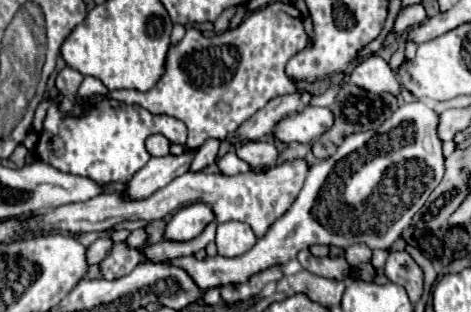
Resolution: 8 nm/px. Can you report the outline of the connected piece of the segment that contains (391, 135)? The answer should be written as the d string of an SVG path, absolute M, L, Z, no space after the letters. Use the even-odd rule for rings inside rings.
M422 101L400 105L388 123L376 131L350 135L332 157L310 167L306 183L292 207L248 253L234 259L206 257L202 261L196 257L180 257L170 263L186 269L204 291L226 283L244 283L270 265L284 265L294 259L298 251L308 249L314 243L342 249L364 243L372 251L386 251L400 239L402 229L426 203L426 197L444 175L442 141L436 135L436 127L438 115ZM322 221L326 221L326 225Z

